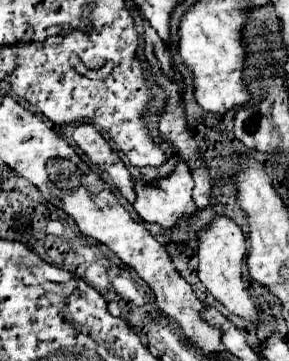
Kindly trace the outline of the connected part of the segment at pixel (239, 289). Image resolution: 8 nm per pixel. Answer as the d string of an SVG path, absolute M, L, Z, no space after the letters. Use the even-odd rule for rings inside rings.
M214 215L214 219L202 227L196 233L196 243L198 243L198 277L204 283L204 287L234 315L246 319L246 321L256 321L256 305L250 299L246 281L242 277L242 261L246 255L246 237L240 231L240 227L226 215Z

